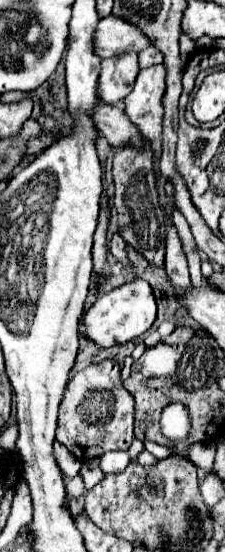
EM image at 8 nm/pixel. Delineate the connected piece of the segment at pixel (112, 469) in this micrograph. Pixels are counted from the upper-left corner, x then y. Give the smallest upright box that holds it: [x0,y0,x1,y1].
[100,451,130,473]

